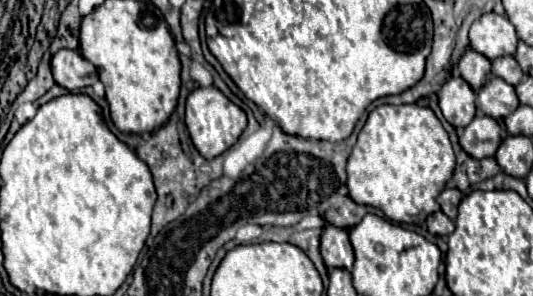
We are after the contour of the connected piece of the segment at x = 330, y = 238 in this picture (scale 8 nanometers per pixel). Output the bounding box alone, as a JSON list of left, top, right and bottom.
[320,224,354,270]

